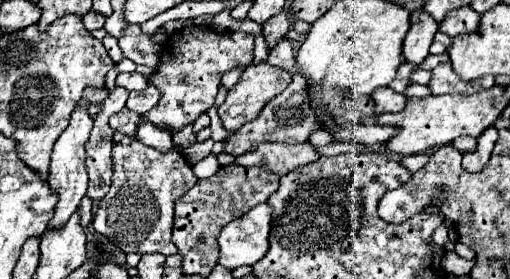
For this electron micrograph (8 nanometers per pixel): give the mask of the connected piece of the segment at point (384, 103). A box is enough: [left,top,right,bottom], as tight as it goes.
[371,88,407,114]

